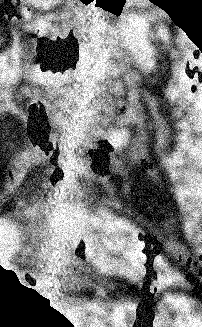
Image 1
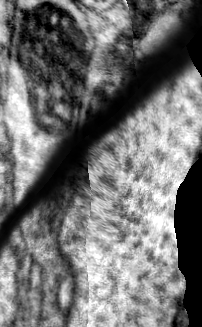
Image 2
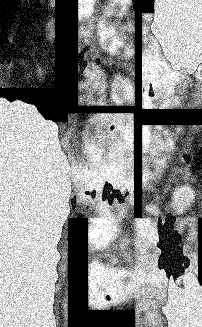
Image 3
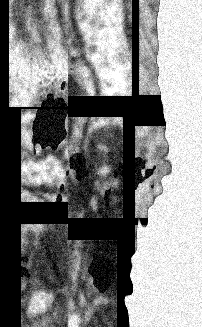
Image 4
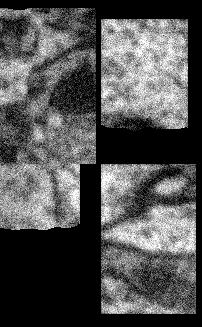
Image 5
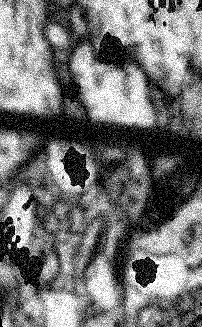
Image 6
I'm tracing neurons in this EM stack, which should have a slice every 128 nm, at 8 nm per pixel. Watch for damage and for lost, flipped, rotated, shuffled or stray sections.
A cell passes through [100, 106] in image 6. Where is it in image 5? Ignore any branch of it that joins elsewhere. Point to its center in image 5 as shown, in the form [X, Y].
[167, 227]

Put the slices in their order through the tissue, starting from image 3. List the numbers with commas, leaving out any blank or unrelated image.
3, 2, 4, 5, 1, 6

